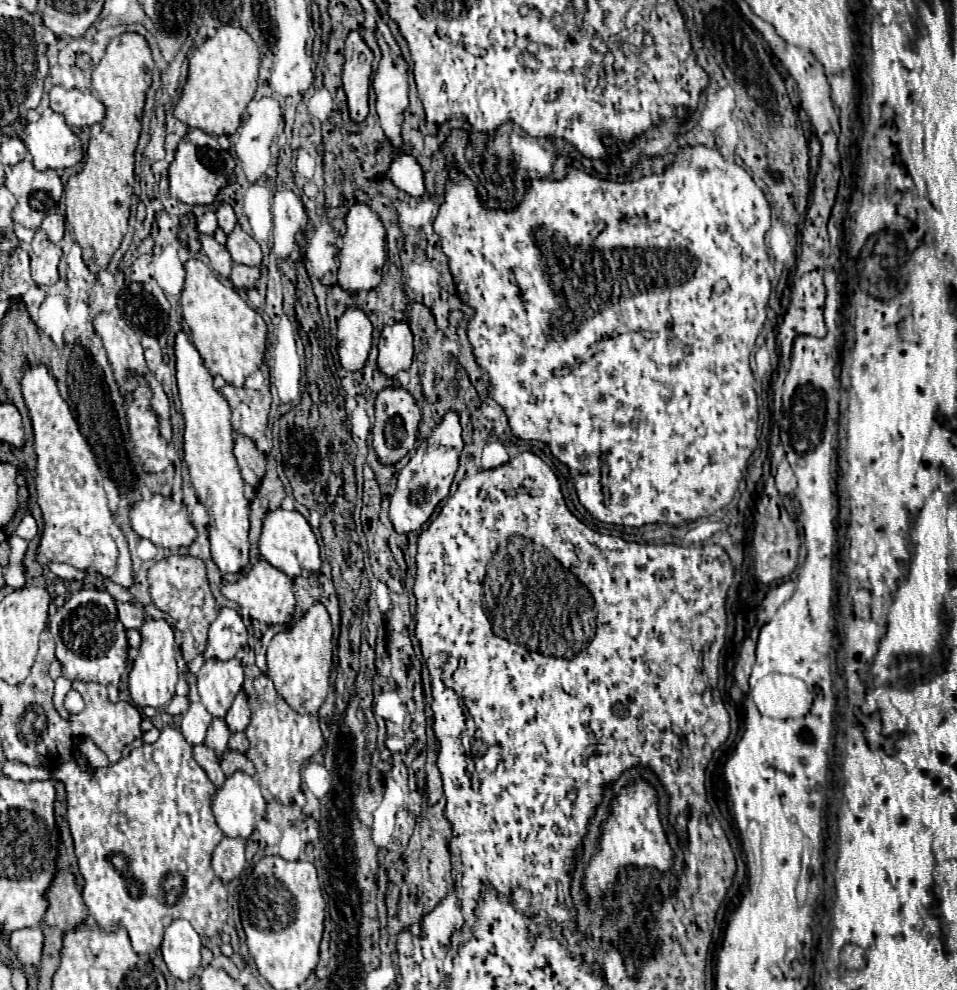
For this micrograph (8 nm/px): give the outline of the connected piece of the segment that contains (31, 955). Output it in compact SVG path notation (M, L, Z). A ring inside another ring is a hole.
M40 926L16 930L10 934L10 948L26 968L40 964L42 944L44 944L44 934Z

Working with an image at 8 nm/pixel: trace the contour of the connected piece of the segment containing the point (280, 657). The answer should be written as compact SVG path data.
M316 602L300 622L280 632L268 646L268 676L278 694L300 714L318 712L328 696L328 680L332 672L332 624L326 608Z

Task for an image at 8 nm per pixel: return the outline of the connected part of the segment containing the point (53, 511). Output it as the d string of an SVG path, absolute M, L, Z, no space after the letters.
M46 366L26 368L22 394L34 428L34 446L38 454L36 490L44 514L44 532L38 554L46 556L50 562L66 562L74 568L98 572L124 588L132 588L134 576L126 536L114 524L108 510L100 468Z

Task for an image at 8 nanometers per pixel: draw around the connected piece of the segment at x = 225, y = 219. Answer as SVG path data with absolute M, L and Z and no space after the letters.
M222 204L222 206L216 210L216 216L218 216L218 226L220 226L226 234L230 234L230 232L234 230L234 226L236 226L236 214L234 214L232 206L230 206L230 204Z

